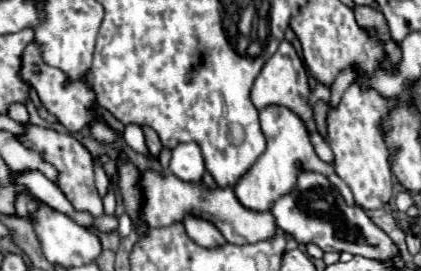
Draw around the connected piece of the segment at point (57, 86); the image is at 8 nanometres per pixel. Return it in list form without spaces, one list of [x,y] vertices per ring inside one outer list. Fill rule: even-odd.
[[[31,40],[27,44],[27,48],[23,50],[23,64],[21,64],[21,70],[19,70],[19,78],[37,92],[41,104],[47,108],[49,114],[57,116],[57,120],[73,134],[73,132],[79,132],[83,130],[89,122],[93,122],[95,118],[99,118],[99,106],[97,106],[97,98],[95,98],[95,90],[89,82],[87,76],[83,78],[77,78],[77,80],[71,80],[63,70],[55,68],[55,66],[49,66],[45,60],[43,60],[43,54],[41,54],[41,46]]]

